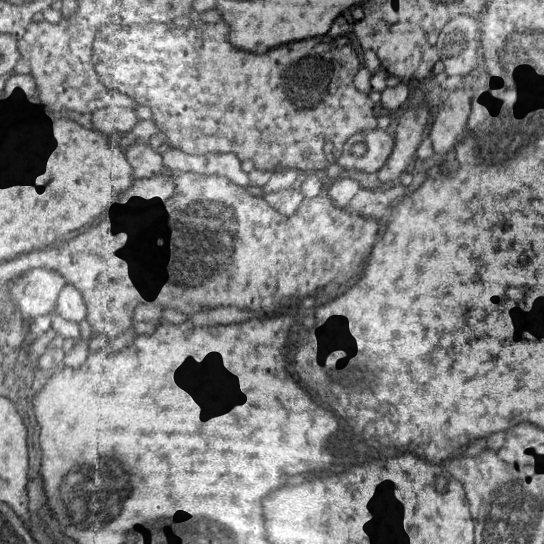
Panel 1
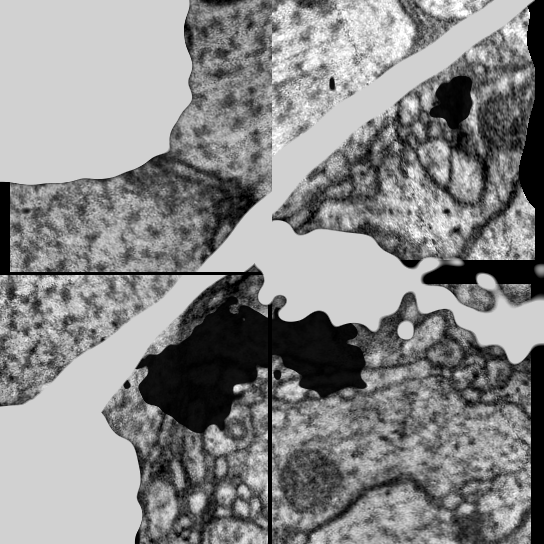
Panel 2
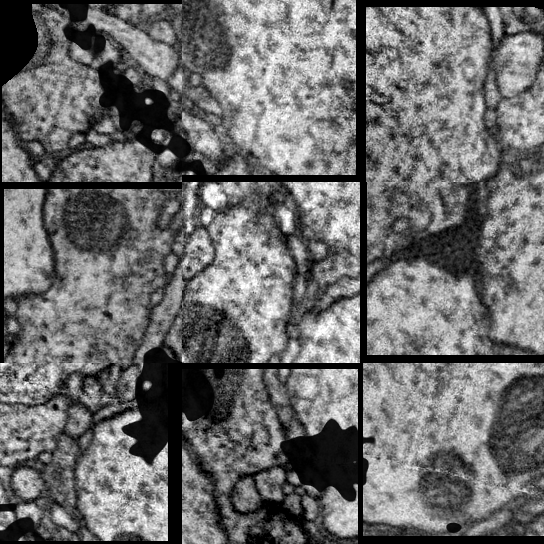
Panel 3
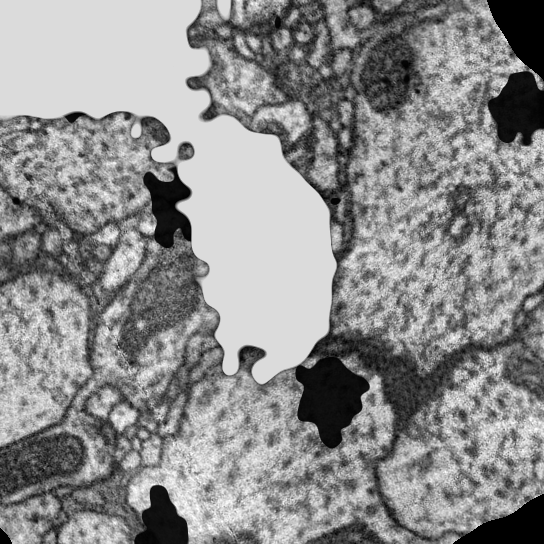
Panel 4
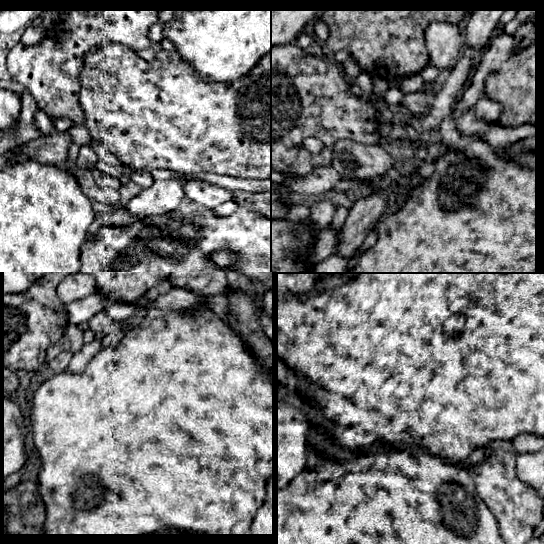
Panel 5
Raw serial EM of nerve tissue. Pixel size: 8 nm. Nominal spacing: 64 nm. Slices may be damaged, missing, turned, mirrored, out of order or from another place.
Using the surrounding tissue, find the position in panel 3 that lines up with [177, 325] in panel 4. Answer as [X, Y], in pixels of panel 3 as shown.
[239, 373]

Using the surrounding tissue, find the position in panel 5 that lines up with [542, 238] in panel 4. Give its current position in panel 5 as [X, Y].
[521, 382]

